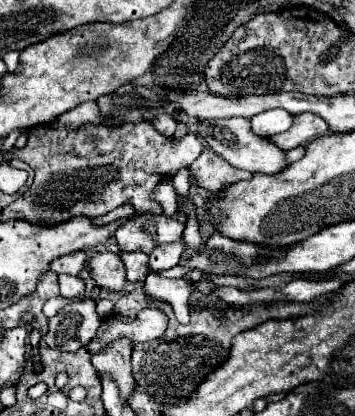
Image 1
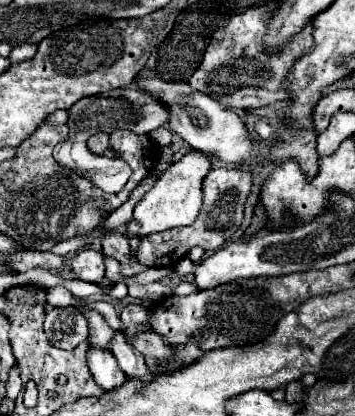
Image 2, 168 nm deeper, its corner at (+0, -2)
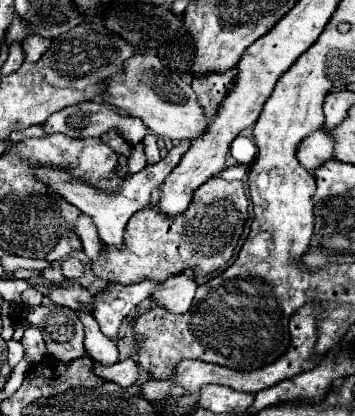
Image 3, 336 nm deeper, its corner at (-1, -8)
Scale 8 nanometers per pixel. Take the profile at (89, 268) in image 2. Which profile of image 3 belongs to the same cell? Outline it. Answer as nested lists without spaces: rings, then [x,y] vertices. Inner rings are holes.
[[[66,258],[64,262],[62,262],[62,274],[64,274],[64,278],[74,278],[74,280],[78,280],[80,276],[84,276],[84,272],[86,272],[86,266],[78,260],[78,258]]]

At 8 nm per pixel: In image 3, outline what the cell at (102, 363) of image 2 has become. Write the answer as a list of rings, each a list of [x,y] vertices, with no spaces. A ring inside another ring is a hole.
[[[84,312],[84,314],[80,316],[80,320],[82,320],[84,332],[86,332],[86,340],[84,340],[86,354],[88,354],[94,362],[98,362],[98,364],[102,364],[102,366],[112,366],[112,364],[116,364],[116,362],[118,362],[118,348],[116,348],[116,344],[114,344],[108,336],[104,336],[104,334],[100,332],[94,316],[88,314],[88,312]]]

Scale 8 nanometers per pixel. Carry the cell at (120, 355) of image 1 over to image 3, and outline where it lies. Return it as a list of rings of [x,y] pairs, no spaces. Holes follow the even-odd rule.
[[[74,284],[70,288],[58,288],[58,286],[52,286],[48,296],[52,298],[54,304],[60,304],[60,306],[66,306],[66,308],[72,308],[76,312],[80,312],[82,308],[86,308],[90,314],[92,314],[92,296],[84,286],[80,284]]]

